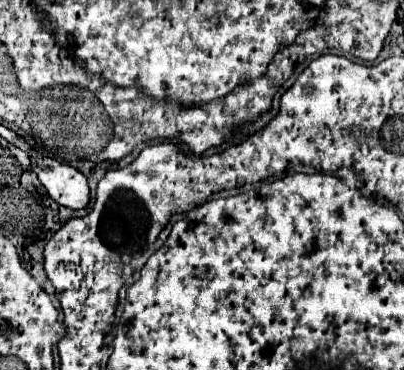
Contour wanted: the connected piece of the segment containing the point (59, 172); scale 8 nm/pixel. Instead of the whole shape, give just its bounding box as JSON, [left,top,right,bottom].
[31,157,89,209]

